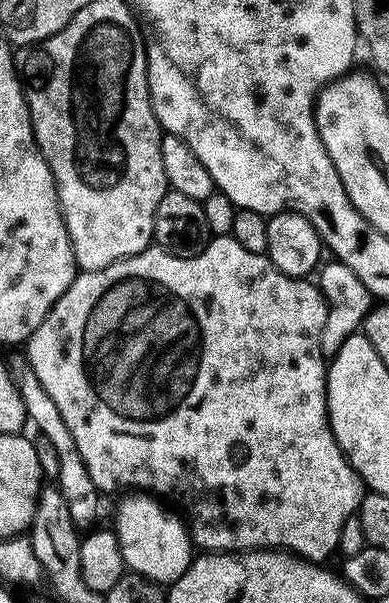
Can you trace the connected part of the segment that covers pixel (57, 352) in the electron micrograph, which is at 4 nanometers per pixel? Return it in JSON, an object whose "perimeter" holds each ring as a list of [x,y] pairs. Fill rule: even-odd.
{"perimeter":[[[215,235],[207,242],[202,253],[197,254],[195,257],[178,257],[176,253],[167,253],[158,247],[149,247],[137,255],[121,259],[104,269],[88,269],[80,272],[73,284],[65,291],[65,295],[61,295],[61,299],[57,299],[54,307],[47,312],[45,319],[37,327],[37,331],[33,331],[33,335],[27,338],[25,354],[28,363],[32,365],[33,371],[36,372],[37,379],[40,380],[41,387],[48,392],[49,398],[56,403],[57,409],[65,421],[65,426],[69,429],[70,434],[73,435],[77,451],[80,452],[81,459],[84,460],[89,477],[100,494],[106,495],[106,493],[119,493],[122,489],[133,489],[129,491],[146,491],[151,495],[160,493],[163,497],[172,497],[187,512],[188,518],[186,517],[186,520],[189,522],[191,540],[198,548],[200,545],[200,550],[203,551],[254,551],[257,549],[286,551],[304,561],[323,563],[326,562],[326,557],[338,547],[339,540],[343,537],[343,528],[346,527],[347,520],[350,517],[352,520],[358,514],[359,504],[362,503],[365,496],[363,480],[359,478],[354,467],[347,462],[347,456],[341,451],[341,447],[331,430],[331,425],[327,422],[327,365],[321,351],[321,331],[325,327],[326,314],[327,300],[320,293],[318,284],[301,277],[285,275],[273,264],[266,253],[245,251],[245,247],[241,247],[241,243],[237,243],[229,235]]]}

